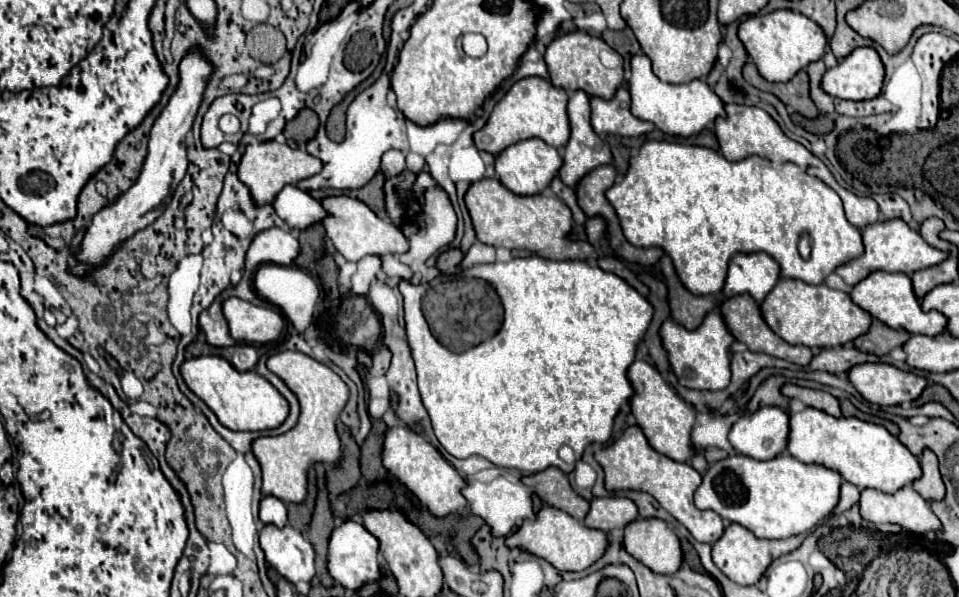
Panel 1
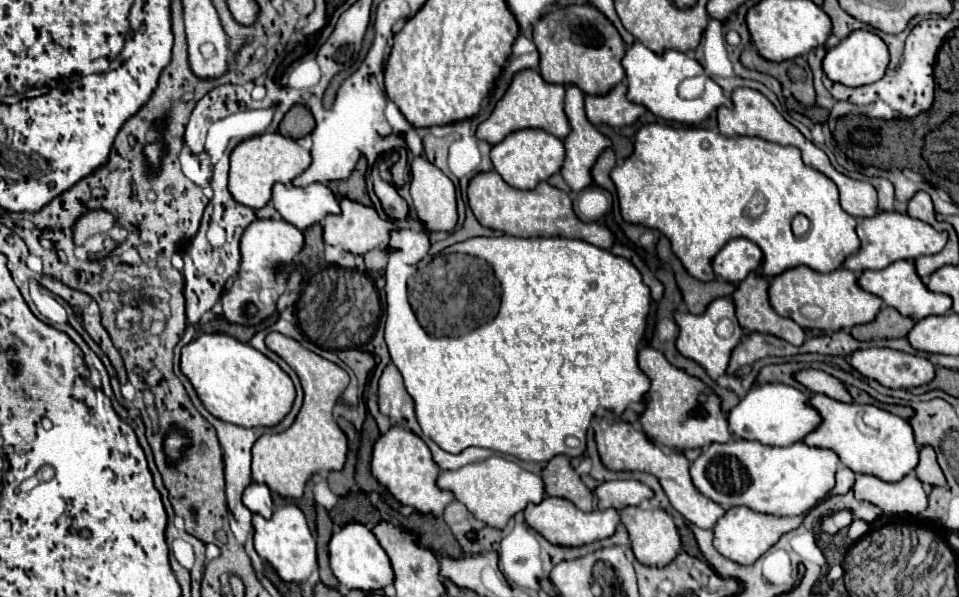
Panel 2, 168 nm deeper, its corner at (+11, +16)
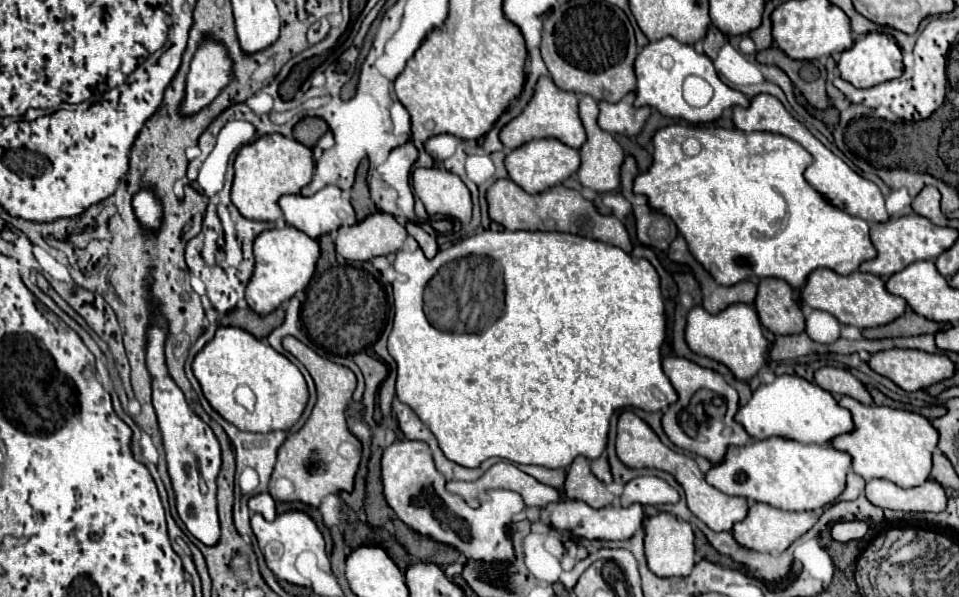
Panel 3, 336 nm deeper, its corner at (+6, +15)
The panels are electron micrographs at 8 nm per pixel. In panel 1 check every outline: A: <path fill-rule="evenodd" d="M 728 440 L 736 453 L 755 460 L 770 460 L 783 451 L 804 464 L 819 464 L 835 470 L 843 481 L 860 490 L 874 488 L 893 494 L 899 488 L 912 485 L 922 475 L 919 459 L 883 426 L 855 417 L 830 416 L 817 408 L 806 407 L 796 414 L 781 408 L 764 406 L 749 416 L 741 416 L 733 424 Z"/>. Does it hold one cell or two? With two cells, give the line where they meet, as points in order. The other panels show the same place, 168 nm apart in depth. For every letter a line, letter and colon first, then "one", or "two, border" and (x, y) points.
A: two, border (789, 413), (787, 432), (786, 450)

